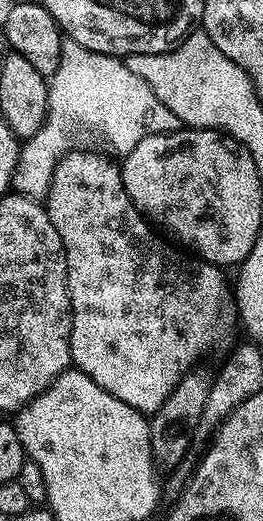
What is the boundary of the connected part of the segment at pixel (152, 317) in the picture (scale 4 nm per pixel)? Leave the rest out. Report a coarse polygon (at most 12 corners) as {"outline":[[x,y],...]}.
{"outline":[[70,150],[71,364],[154,414],[235,324],[216,264]]}

